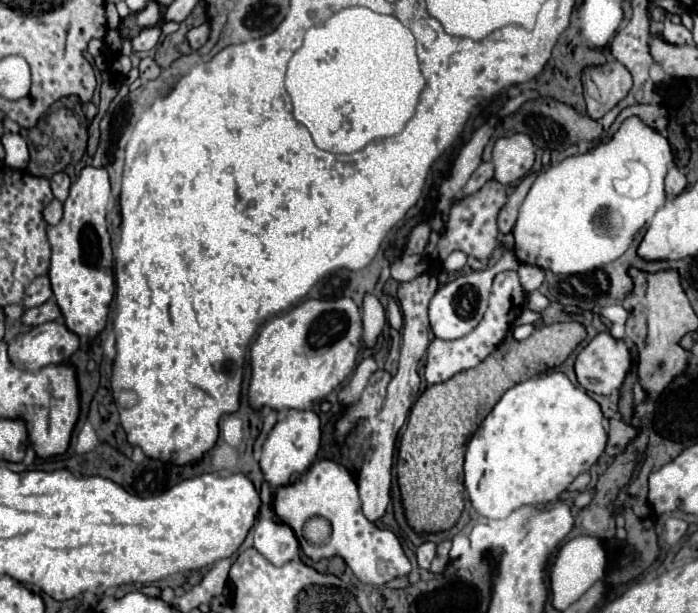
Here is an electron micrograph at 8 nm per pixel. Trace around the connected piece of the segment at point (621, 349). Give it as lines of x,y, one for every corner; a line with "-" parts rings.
600,332
590,340
576,358
574,372
578,384
588,392
612,394
618,390
630,370
630,352
624,340
616,340
610,332

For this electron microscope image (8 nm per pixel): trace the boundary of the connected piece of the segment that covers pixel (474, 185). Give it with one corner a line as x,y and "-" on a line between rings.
482,162
478,168
476,168
476,172
470,176
470,180
468,180
468,184
464,186
464,194
472,194
472,192
476,192
476,190
480,190
490,178
492,178
492,174
494,174
494,166
492,166
492,162

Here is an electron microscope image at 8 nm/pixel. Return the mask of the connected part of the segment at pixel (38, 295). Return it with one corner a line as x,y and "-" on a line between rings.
38,276
28,288
26,288
26,294
24,294
24,308
34,308
34,306
40,306
44,302
48,302
50,298
54,296
52,288
50,288
50,278
48,276

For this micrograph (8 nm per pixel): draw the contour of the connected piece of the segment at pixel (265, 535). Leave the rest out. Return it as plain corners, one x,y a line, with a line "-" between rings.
260,518
254,526
254,548
274,566
282,566
298,556
298,540
294,532
272,518

